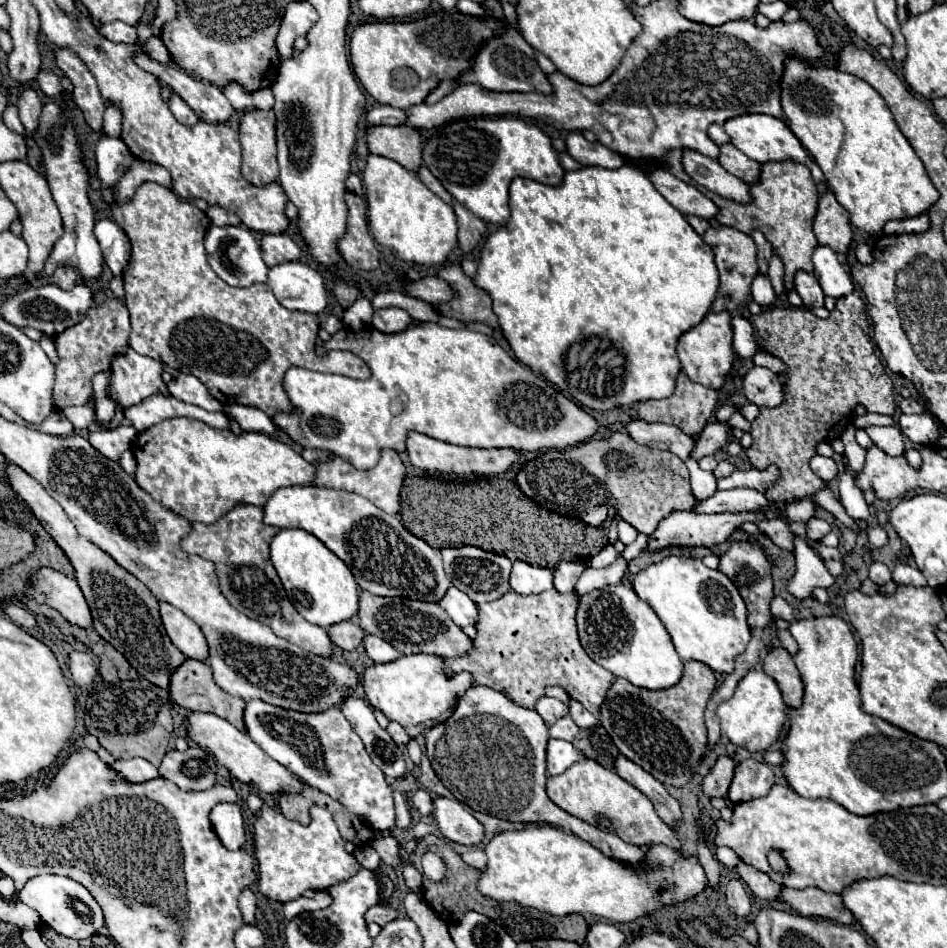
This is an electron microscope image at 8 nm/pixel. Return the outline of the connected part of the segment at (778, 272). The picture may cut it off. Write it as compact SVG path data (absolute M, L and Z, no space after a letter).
M773 256L769 260L769 280L771 280L777 294L785 292L785 286L783 286L783 262L779 260L779 256Z

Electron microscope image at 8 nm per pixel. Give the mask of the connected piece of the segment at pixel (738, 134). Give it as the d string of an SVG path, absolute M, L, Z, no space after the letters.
M745 114L745 116L735 116L735 118L729 118L725 124L723 124L725 132L729 134L731 138L731 144L737 146L745 156L749 156L751 160L757 160L759 164L763 162L779 162L779 160L795 160L795 162L801 162L805 164L811 174L813 174L813 180L817 184L825 184L825 176L821 172L821 168L809 158L807 150L801 146L801 142L797 140L797 136L789 130L787 122L783 122L781 118L775 118L775 116L767 116L767 114Z

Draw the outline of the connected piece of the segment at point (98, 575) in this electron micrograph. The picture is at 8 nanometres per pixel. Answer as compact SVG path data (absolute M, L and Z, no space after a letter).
M15 464L5 466L5 476L9 486L27 502L27 506L33 510L41 526L51 534L51 538L59 544L59 548L71 560L75 568L75 580L91 608L93 628L99 632L99 636L105 638L113 648L117 648L143 678L147 678L155 686L169 688L171 672L185 662L185 656L171 644L161 624L159 602L151 594L151 590L133 574L129 574L125 568L121 568L99 546L79 536L77 528L67 518L65 510L47 494L47 490L35 478L31 478L27 472L23 472Z

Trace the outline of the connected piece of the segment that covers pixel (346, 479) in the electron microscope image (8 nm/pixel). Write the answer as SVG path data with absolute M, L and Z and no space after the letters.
M383 450L381 452L381 460L371 470L355 470L343 458L333 458L333 460L325 462L325 464L317 464L315 468L317 468L315 486L321 486L323 484L325 488L355 492L355 494L371 500L377 508L381 508L381 510L385 510L389 514L397 514L401 510L399 490L401 490L403 478L405 478L405 464L401 462L401 458L399 458L399 454L395 450Z

